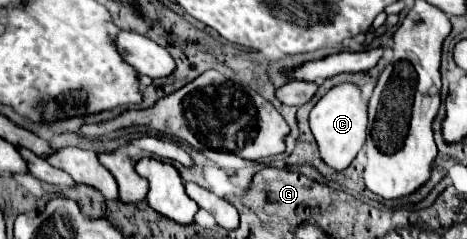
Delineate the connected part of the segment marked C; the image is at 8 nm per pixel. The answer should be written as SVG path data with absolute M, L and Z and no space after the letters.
M341 83L337 87L333 87L329 93L325 93L317 101L317 105L311 109L309 123L311 123L311 131L315 135L315 141L319 145L319 153L323 157L323 161L337 171L349 167L365 143L367 105L369 103L363 99L363 93L355 83Z

